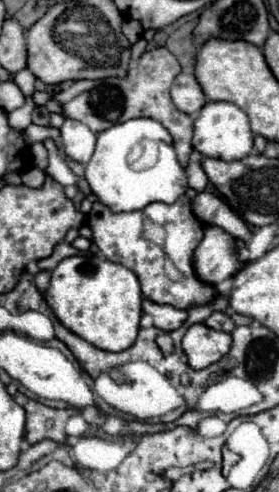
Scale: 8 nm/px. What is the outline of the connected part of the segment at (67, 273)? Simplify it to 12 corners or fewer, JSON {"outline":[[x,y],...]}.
{"outline":[[75,255],[51,271],[45,301],[103,351],[129,349],[143,297],[137,275]]}

